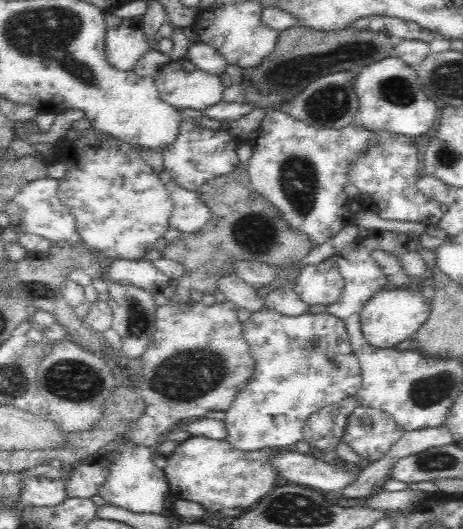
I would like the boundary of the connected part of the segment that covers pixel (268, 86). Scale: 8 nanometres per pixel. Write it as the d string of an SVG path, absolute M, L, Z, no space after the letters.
M354 27L337 30L337 32L315 32L306 28L288 28L277 33L273 50L260 60L260 63L243 68L243 103L251 107L251 111L263 109L265 115L282 111L282 108L289 105L301 92L308 88L317 78L353 70L359 74L366 66L379 60L385 60L388 56L393 55L394 46L391 46L389 36L380 32L366 30L361 31Z

